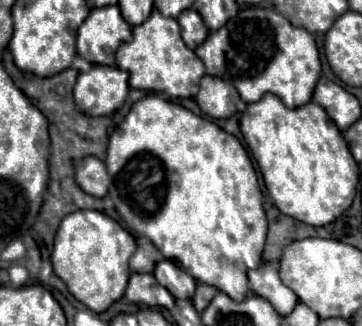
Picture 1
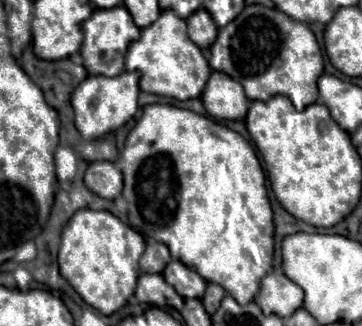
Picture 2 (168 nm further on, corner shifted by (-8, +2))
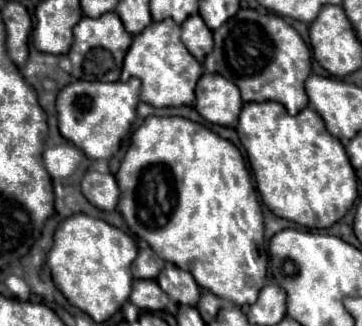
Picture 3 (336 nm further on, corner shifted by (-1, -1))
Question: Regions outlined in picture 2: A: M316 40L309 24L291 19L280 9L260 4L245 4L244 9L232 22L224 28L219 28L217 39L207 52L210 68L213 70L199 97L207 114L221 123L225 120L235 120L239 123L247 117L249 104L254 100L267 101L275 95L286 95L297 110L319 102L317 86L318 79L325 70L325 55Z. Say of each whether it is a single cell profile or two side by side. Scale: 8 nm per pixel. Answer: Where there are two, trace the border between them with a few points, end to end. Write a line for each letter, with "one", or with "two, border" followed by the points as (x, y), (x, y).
A: two, border (213, 70), (225, 72), (237, 80), (243, 86), (244, 94), (250, 101)

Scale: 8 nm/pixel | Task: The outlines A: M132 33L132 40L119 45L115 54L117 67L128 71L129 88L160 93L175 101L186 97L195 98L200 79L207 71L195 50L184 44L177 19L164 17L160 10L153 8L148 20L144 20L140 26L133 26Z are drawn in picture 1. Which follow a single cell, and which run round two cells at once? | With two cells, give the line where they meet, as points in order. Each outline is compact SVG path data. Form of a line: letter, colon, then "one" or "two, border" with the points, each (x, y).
A: one

